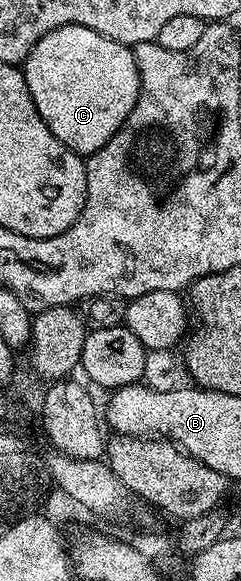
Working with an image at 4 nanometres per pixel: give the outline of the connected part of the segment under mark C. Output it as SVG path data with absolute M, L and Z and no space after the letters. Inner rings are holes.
M75 24L60 26L44 34L44 38L40 38L26 56L24 71L28 94L32 94L32 102L40 118L44 118L48 130L52 130L52 134L56 134L56 138L60 138L64 146L68 146L83 158L100 150L110 141L112 134L121 130L132 106L136 106L138 91L142 88L138 63L127 45L101 36L96 30Z

